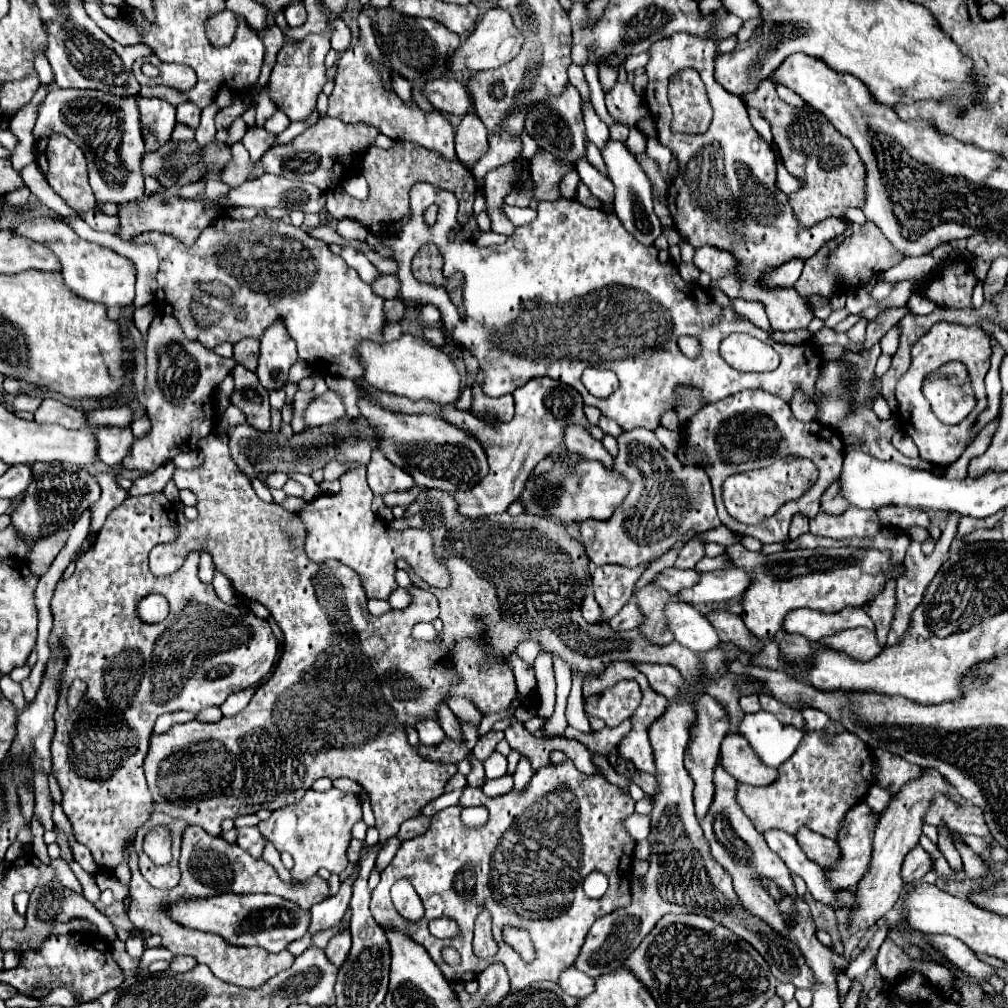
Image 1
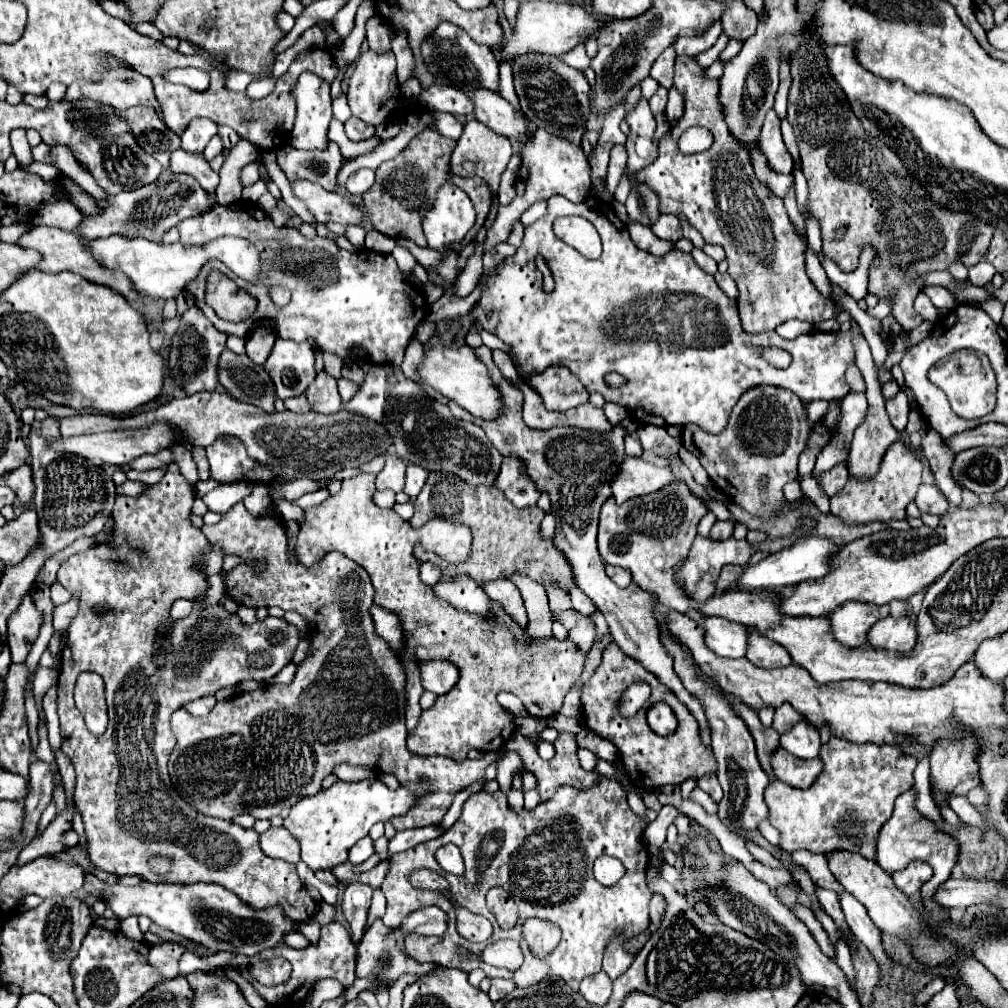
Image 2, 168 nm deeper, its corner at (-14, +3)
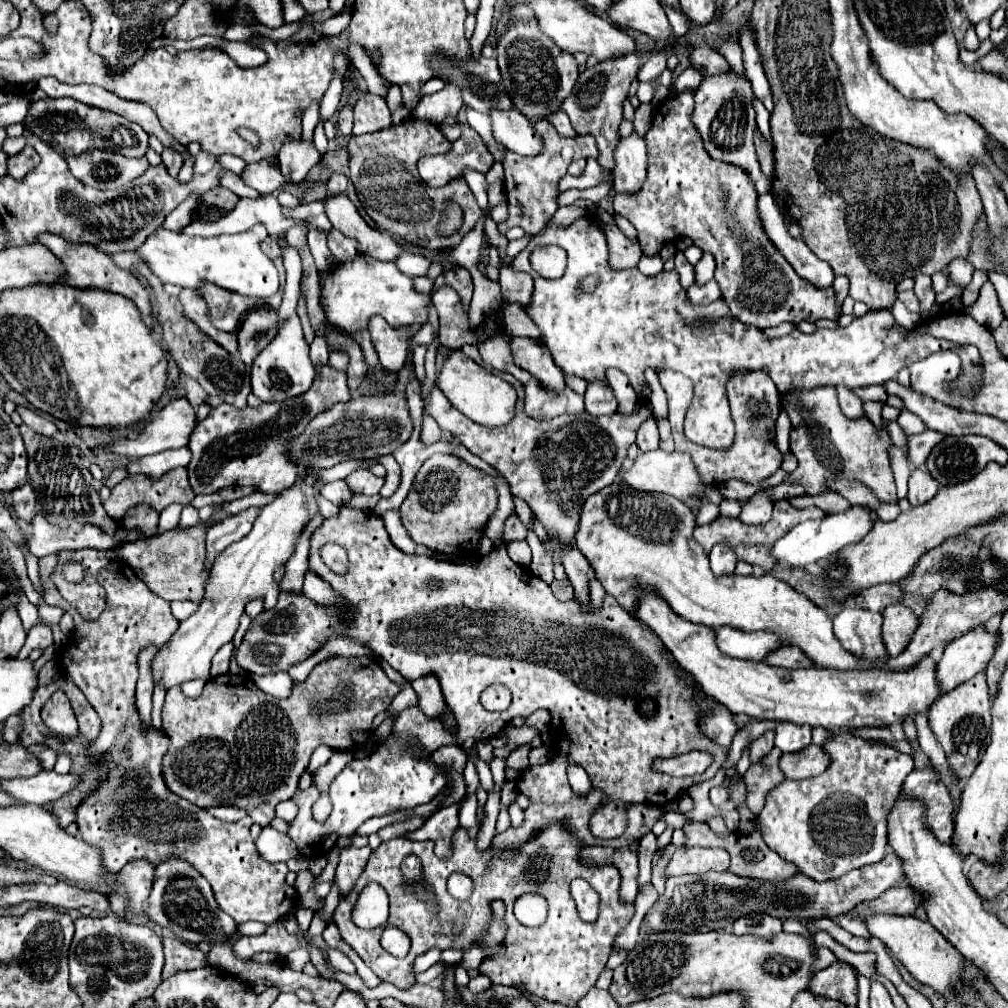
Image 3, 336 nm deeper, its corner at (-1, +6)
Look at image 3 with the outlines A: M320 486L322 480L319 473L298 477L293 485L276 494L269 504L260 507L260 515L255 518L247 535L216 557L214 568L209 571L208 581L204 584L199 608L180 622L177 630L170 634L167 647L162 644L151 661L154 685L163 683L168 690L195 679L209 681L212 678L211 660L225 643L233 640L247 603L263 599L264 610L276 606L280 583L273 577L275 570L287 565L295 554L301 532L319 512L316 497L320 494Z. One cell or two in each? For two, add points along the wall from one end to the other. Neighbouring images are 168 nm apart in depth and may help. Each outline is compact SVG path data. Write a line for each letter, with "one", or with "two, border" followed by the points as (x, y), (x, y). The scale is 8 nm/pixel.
A: one

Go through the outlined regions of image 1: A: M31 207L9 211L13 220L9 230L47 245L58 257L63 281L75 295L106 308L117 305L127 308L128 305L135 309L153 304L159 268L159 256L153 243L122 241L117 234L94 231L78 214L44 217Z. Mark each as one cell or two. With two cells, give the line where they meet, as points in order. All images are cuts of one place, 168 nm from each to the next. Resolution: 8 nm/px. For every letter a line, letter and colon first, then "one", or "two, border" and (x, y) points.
A: two, border (52, 215), (80, 237), (110, 247), (133, 264), (136, 279), (132, 307)

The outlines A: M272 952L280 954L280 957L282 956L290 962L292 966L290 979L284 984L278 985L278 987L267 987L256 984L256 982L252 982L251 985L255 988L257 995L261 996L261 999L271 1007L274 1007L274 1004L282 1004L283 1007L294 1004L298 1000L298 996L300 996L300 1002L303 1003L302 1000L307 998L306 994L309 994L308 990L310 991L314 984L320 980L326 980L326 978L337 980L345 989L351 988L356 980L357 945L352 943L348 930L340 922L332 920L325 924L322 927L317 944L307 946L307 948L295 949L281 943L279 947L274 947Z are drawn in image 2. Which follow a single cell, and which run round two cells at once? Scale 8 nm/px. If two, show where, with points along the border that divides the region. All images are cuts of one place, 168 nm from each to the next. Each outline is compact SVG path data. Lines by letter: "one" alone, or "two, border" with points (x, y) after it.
A: one

